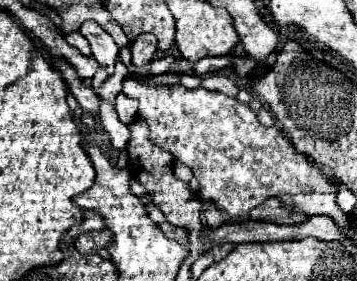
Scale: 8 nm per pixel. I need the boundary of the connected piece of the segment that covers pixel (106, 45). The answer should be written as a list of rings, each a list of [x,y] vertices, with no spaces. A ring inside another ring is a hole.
[[[85,23],[79,31],[91,43],[91,51],[93,51],[95,61],[107,71],[107,75],[113,75],[113,69],[115,69],[115,63],[117,63],[117,55],[119,55],[119,47],[109,37],[109,33],[103,31],[97,23]]]

